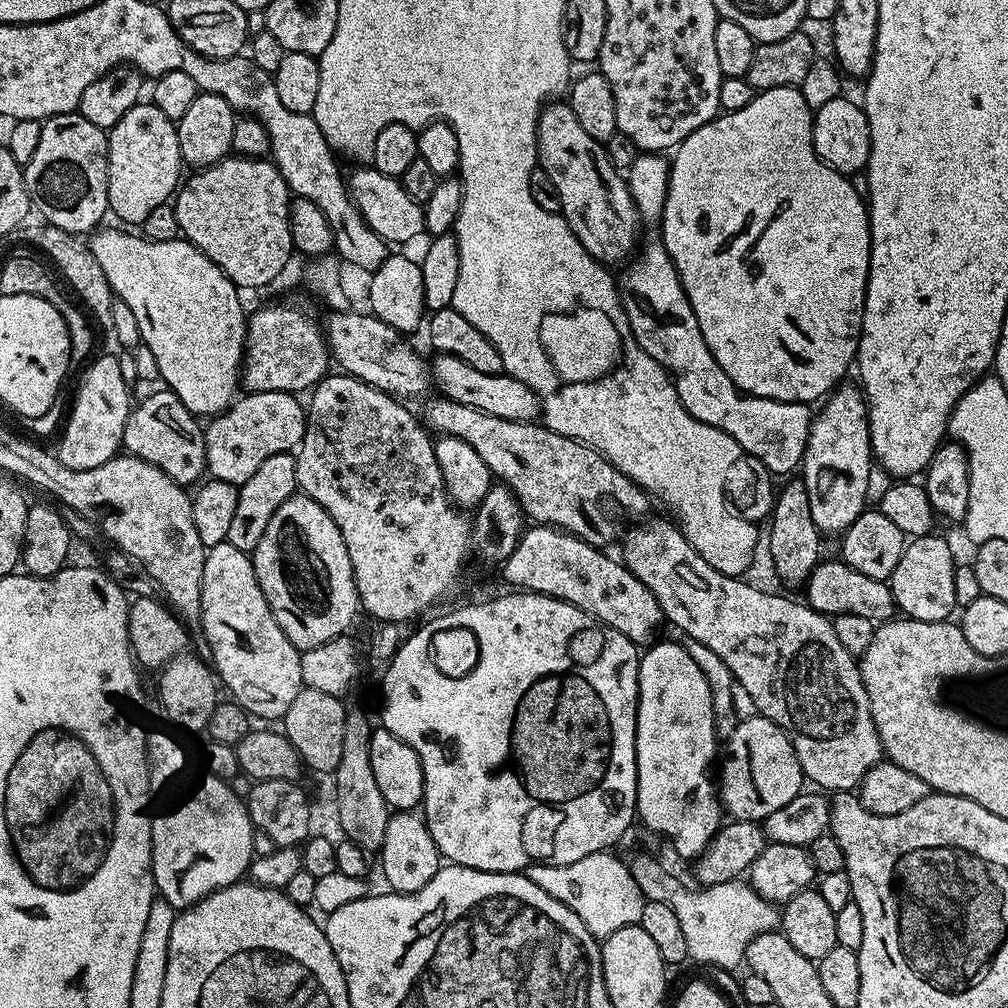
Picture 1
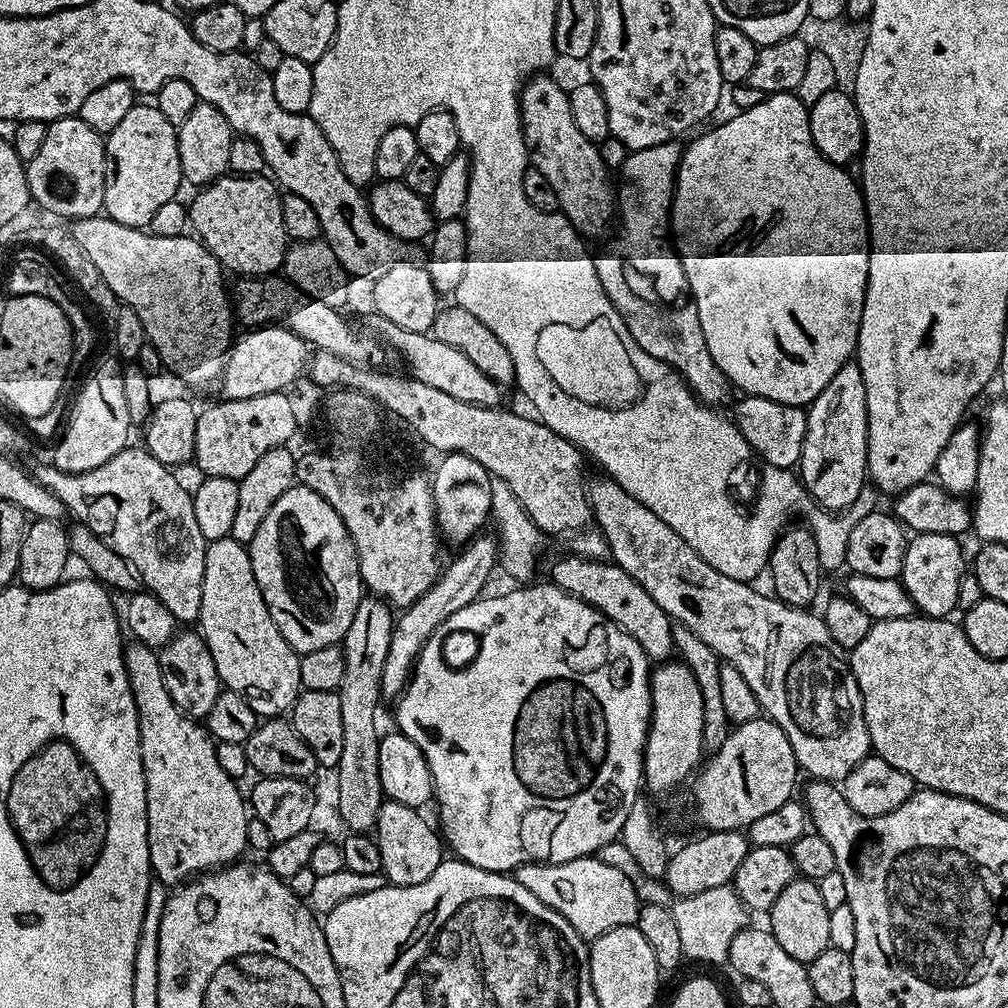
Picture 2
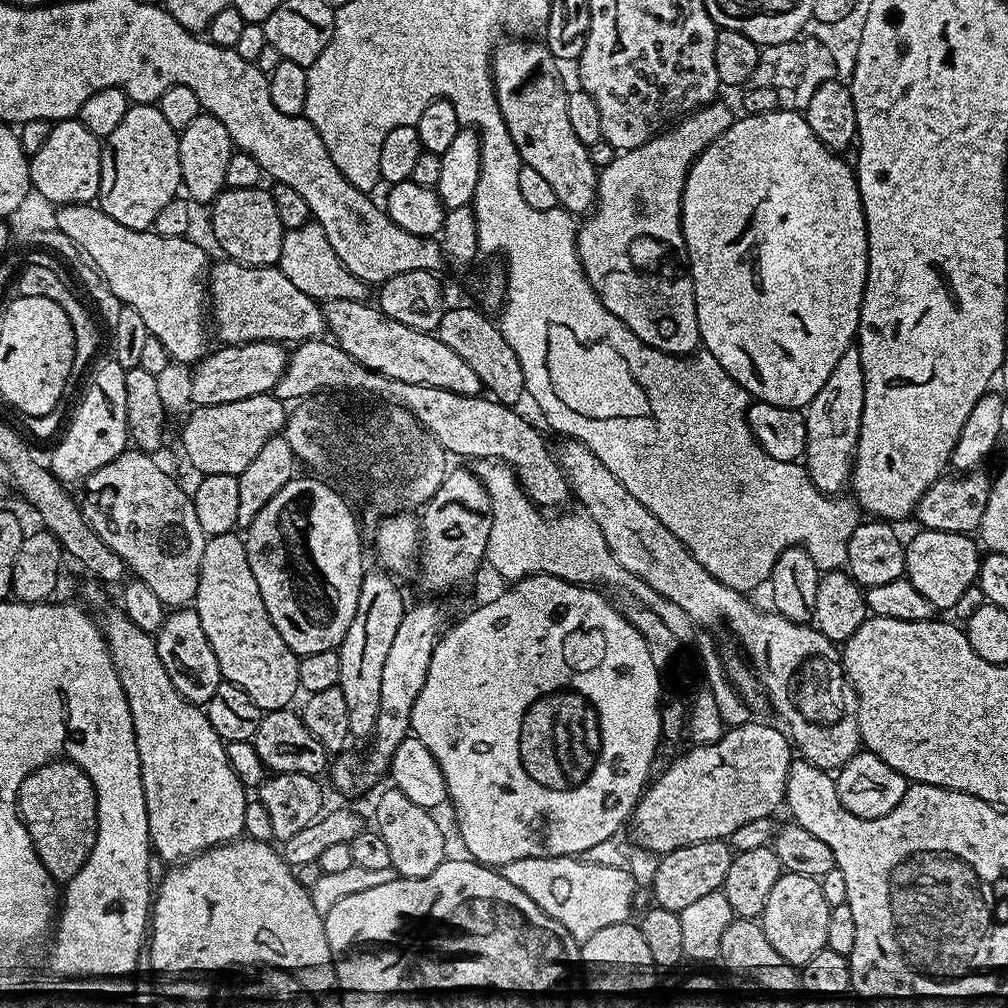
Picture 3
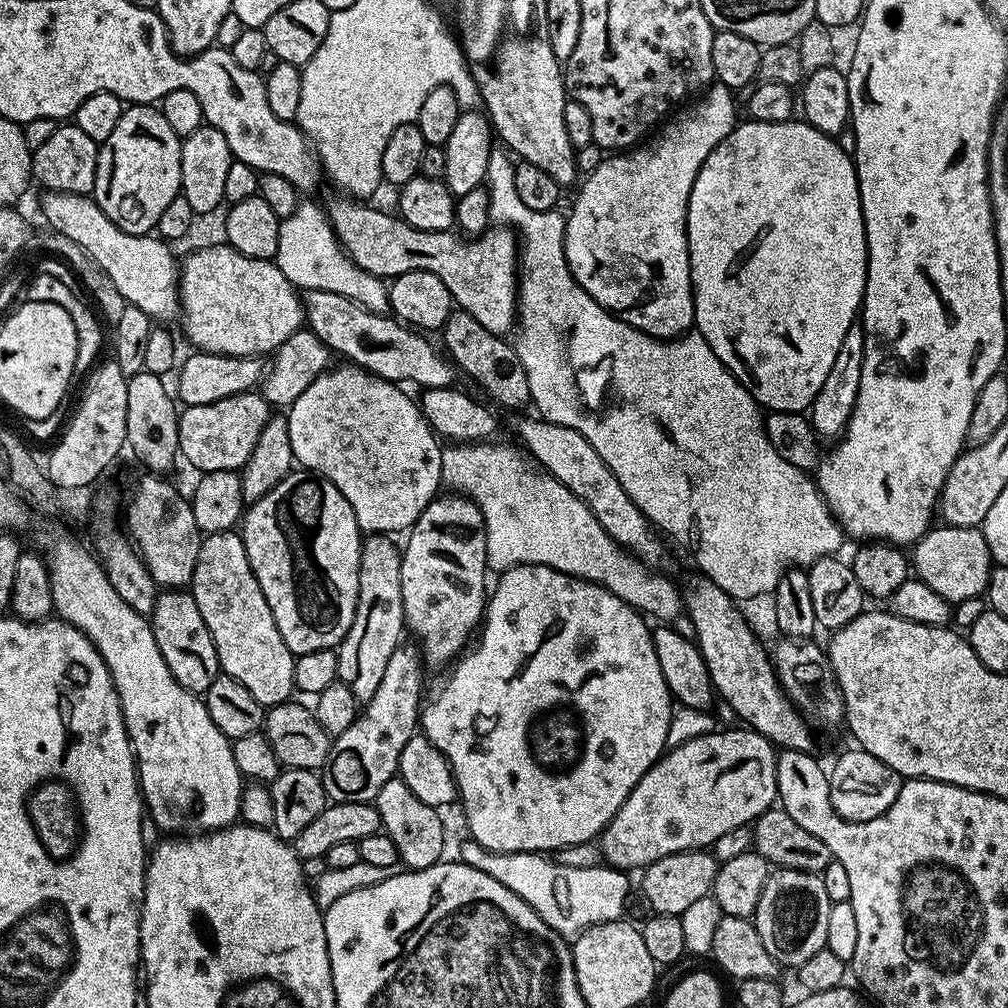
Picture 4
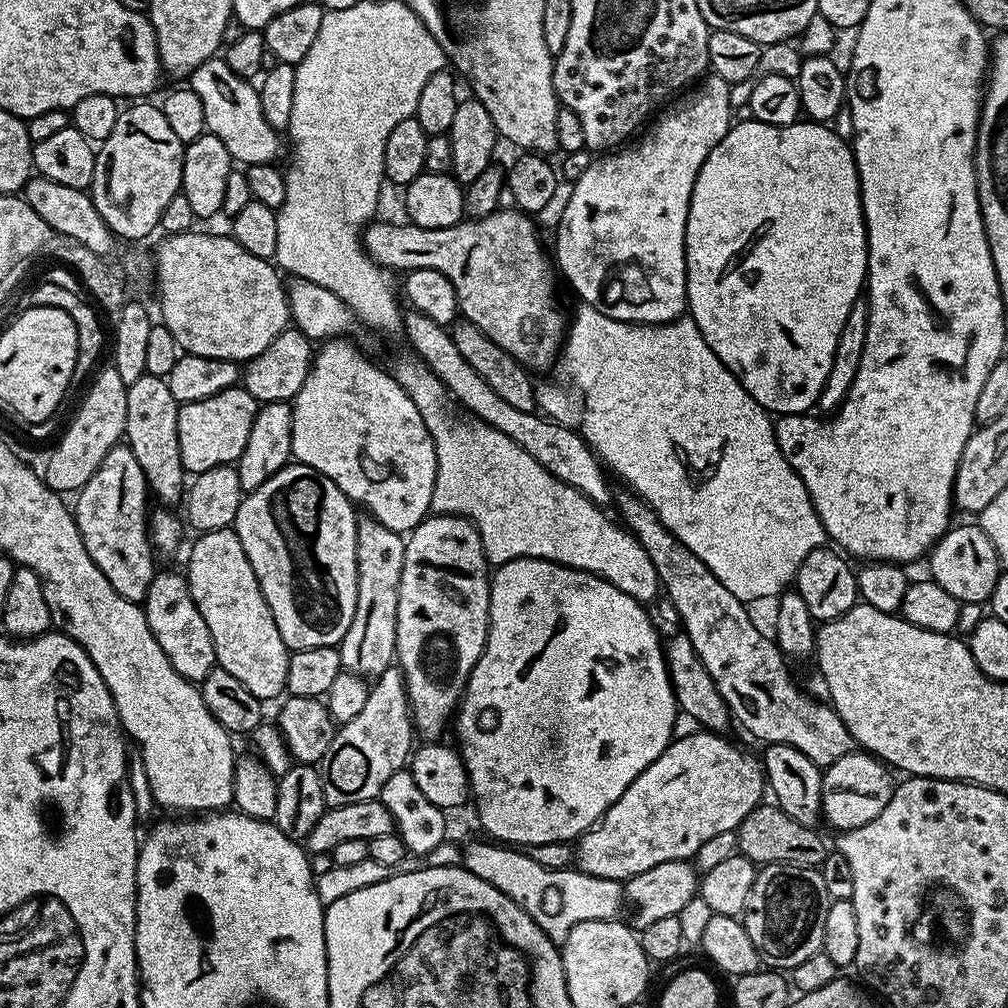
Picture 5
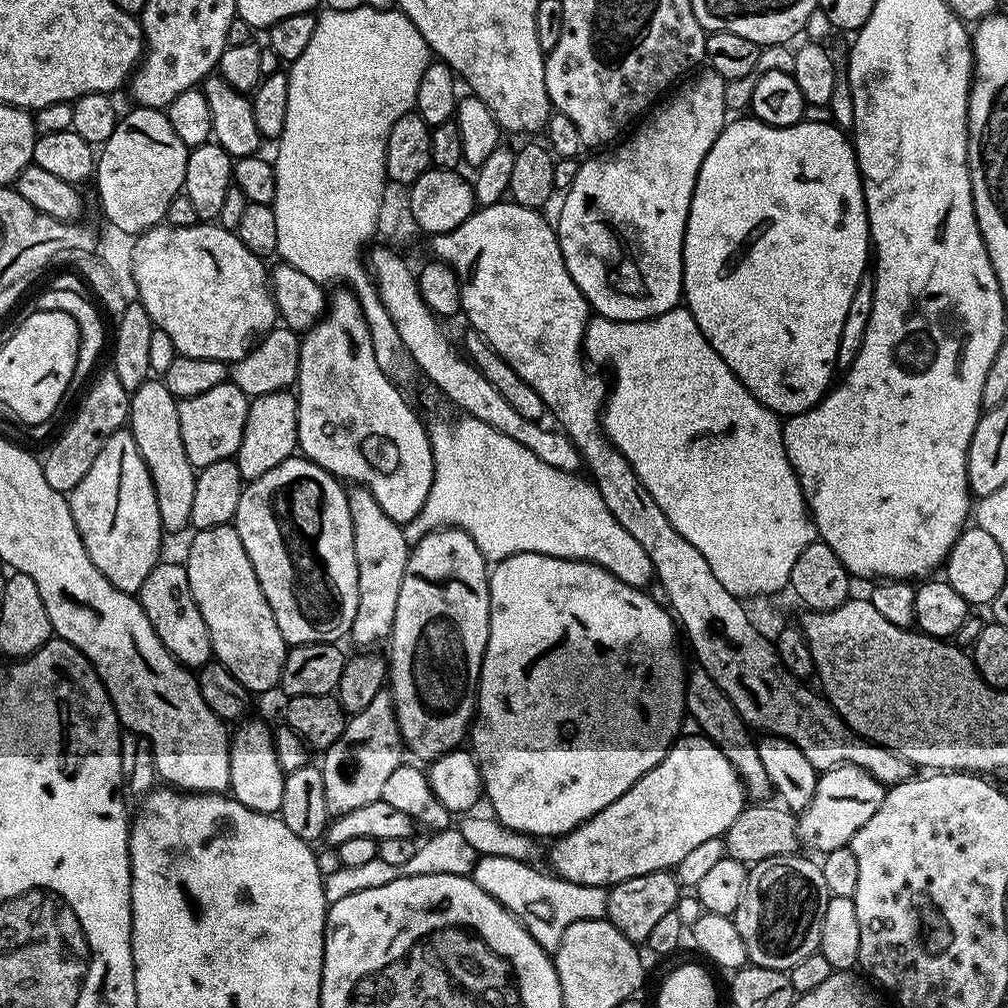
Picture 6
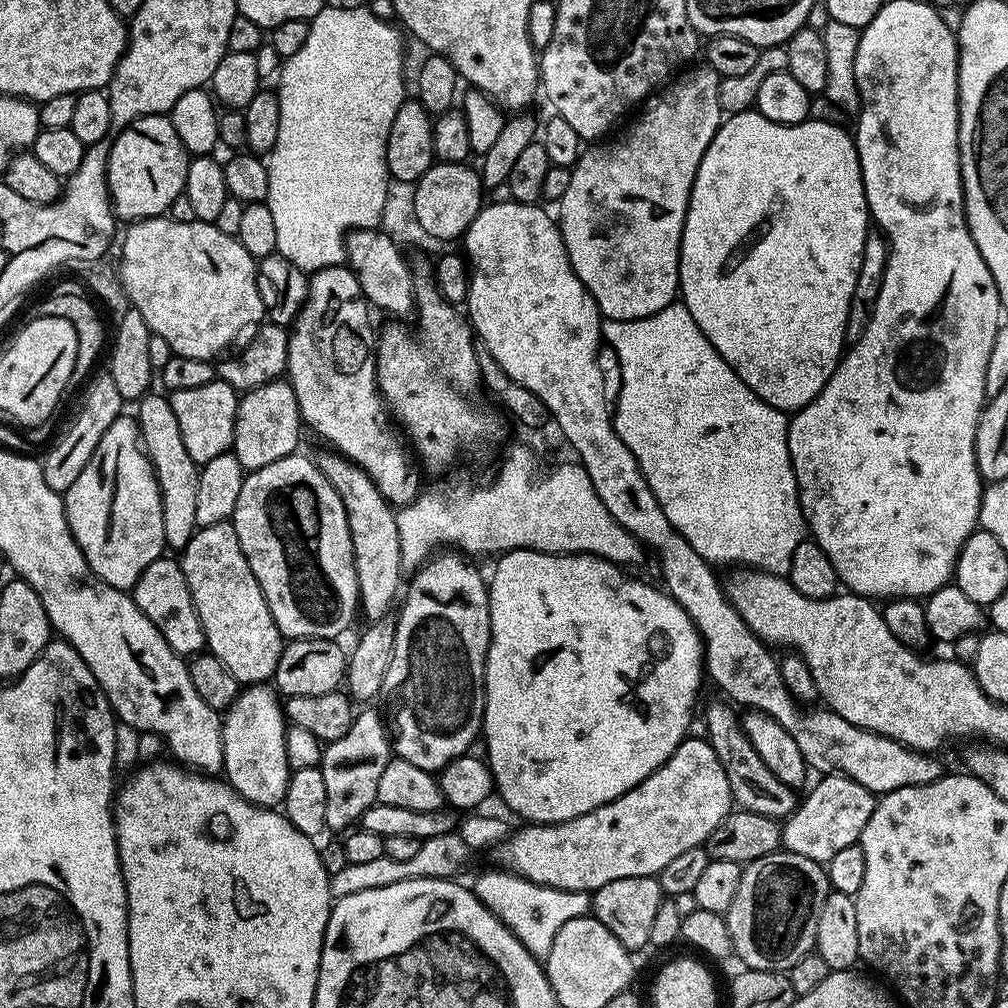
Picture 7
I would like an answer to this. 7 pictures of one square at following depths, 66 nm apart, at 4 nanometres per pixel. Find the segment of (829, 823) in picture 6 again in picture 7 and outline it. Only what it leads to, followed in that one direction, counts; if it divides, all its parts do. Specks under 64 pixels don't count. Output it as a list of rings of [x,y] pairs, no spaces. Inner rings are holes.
[[[828,774],[812,788],[808,797],[797,803],[795,812],[783,821],[780,842],[785,852],[802,854],[814,862],[827,865],[838,850],[857,843],[861,834],[871,825],[877,797],[866,786],[854,782],[849,776]]]

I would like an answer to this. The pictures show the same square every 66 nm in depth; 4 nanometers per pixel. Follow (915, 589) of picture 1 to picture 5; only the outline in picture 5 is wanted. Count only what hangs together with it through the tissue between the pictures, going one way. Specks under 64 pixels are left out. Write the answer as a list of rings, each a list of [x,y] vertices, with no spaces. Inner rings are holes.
[[[979,523],[960,524],[949,527],[948,531],[932,545],[931,552],[927,553],[928,568],[930,571],[930,579],[938,586],[942,586],[942,590],[946,590],[946,594],[954,594],[954,598],[959,600],[961,604],[984,604],[991,601],[994,594],[994,586],[998,582],[1002,571],[1000,556],[994,550],[994,542],[990,542],[990,538],[982,531]]]

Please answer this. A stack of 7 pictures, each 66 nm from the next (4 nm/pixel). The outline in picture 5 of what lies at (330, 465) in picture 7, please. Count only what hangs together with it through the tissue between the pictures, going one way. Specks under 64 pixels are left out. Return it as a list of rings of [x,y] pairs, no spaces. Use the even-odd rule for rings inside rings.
[[[364,514],[356,521],[356,569],[358,570],[358,598],[350,630],[341,638],[340,666],[355,676],[375,678],[396,659],[396,623],[398,622],[398,586],[402,578],[405,537],[394,530],[386,530],[382,522]]]

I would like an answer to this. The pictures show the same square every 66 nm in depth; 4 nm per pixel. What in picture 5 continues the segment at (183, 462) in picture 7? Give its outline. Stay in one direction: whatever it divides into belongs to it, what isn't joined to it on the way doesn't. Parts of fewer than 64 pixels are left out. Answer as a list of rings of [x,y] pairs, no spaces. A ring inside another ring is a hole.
[[[144,375],[138,378],[138,382],[128,385],[126,394],[126,426],[124,436],[126,437],[126,447],[138,458],[138,466],[142,466],[142,474],[146,478],[151,495],[161,500],[164,506],[175,506],[186,496],[186,473],[182,454],[178,450],[178,410],[180,405],[176,403],[174,394],[170,394],[170,386],[167,379],[162,376]]]

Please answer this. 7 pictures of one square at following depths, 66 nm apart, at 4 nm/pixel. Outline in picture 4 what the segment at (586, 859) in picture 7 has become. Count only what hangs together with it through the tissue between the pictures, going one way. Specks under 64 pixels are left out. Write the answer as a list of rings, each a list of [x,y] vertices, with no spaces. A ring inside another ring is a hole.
[[[728,726],[665,751],[638,782],[638,786],[634,786],[626,802],[622,802],[618,814],[614,814],[612,821],[600,833],[598,843],[603,863],[621,870],[643,870],[649,864],[658,862],[658,858],[707,849],[715,845],[722,834],[751,825],[777,803],[777,755],[776,745],[747,726]]]

